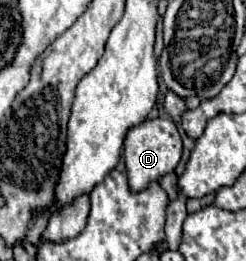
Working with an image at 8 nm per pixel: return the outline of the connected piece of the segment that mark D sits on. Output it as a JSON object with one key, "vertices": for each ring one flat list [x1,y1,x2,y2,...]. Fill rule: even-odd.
{"vertices":[[146,119,142,125,130,129,124,141,124,161,128,169,128,185,132,193,144,191,150,183,160,181,172,173,182,157,182,141,176,125,170,119]]}

